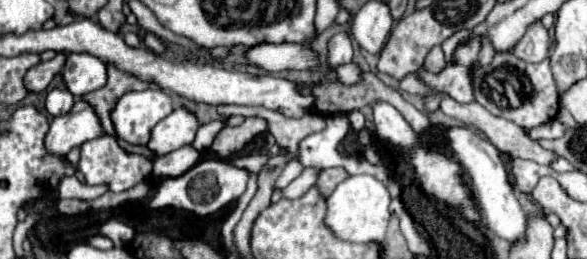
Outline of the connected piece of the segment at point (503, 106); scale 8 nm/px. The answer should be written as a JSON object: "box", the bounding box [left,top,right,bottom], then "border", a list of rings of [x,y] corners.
{"box":[473,52,559,128],"border":[[[513,52],[495,54],[491,66],[479,66],[473,72],[475,100],[485,106],[491,114],[513,120],[523,128],[535,128],[551,122],[559,112],[559,94],[553,80],[549,60],[541,64],[527,64],[513,56]]]}

